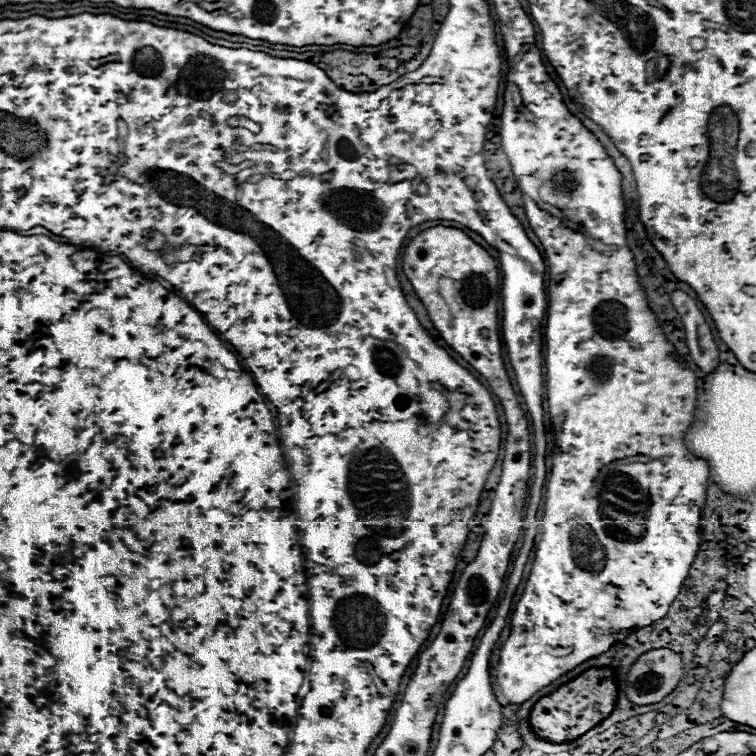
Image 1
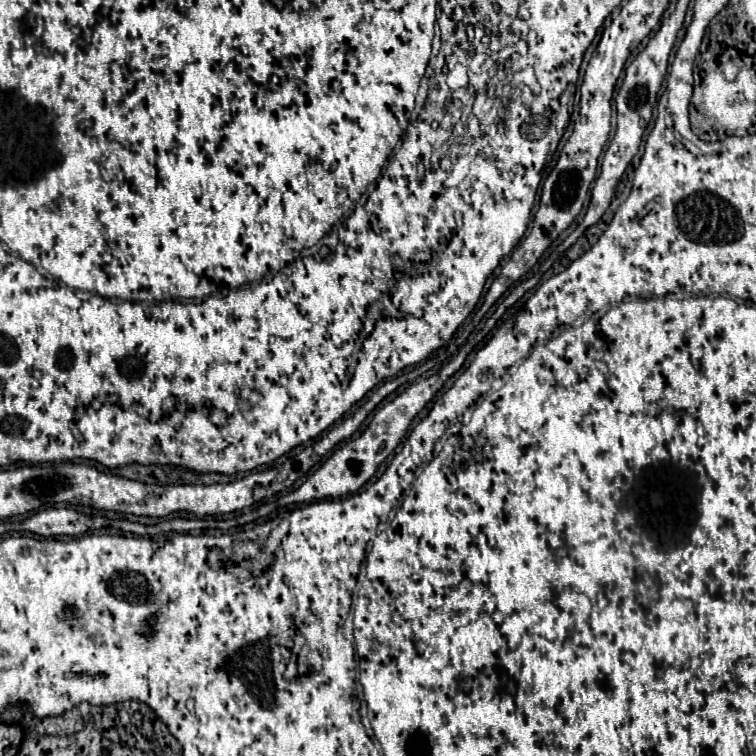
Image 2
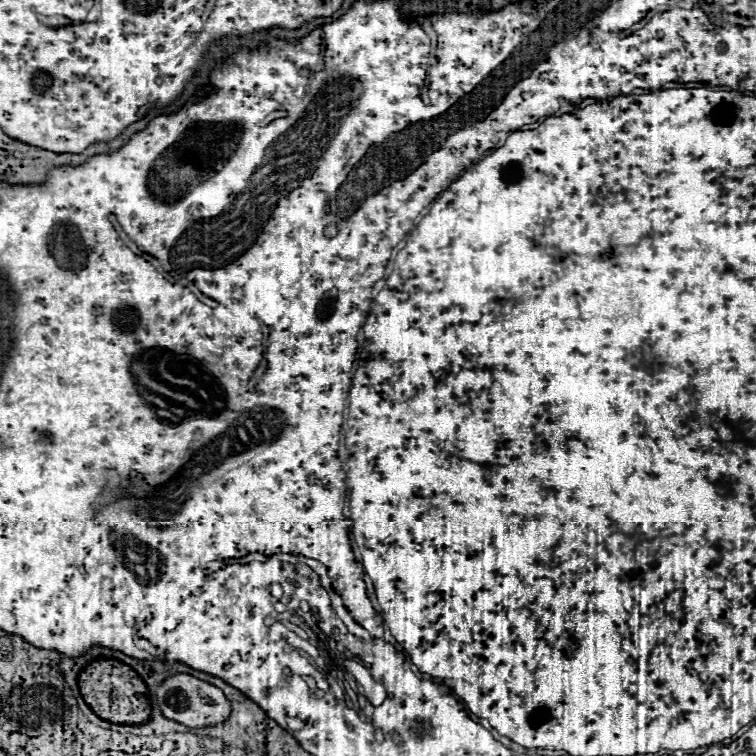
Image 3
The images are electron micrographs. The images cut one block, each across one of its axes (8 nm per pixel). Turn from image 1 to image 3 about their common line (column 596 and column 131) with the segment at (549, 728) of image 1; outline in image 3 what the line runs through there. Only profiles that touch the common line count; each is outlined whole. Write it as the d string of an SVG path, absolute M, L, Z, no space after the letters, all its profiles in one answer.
M98 658L90 662L80 672L78 686L84 702L104 720L110 720L114 724L144 724L150 718L146 684L140 680L140 676L132 668L128 668L126 664L120 664L118 660Z

